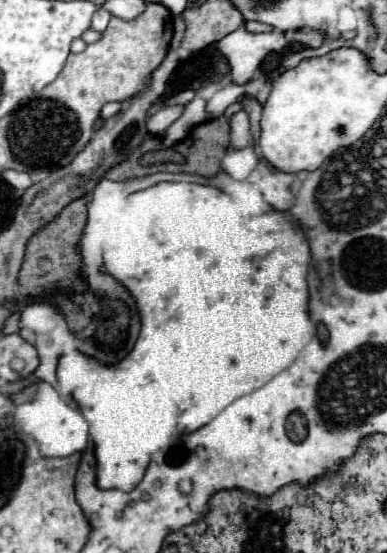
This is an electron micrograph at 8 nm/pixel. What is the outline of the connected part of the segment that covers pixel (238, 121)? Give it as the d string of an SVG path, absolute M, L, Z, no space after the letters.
M240 110L230 118L230 134L232 134L232 146L234 148L246 148L250 144L250 120L248 112Z

